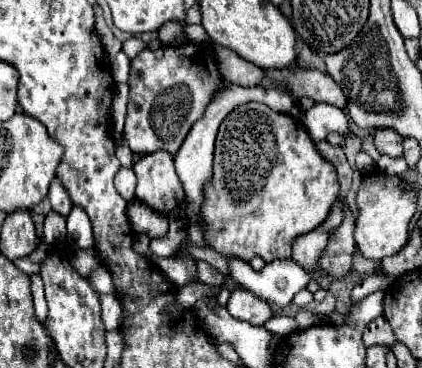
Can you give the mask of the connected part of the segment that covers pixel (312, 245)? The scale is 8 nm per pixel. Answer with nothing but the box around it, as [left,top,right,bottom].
[292,202,344,270]

